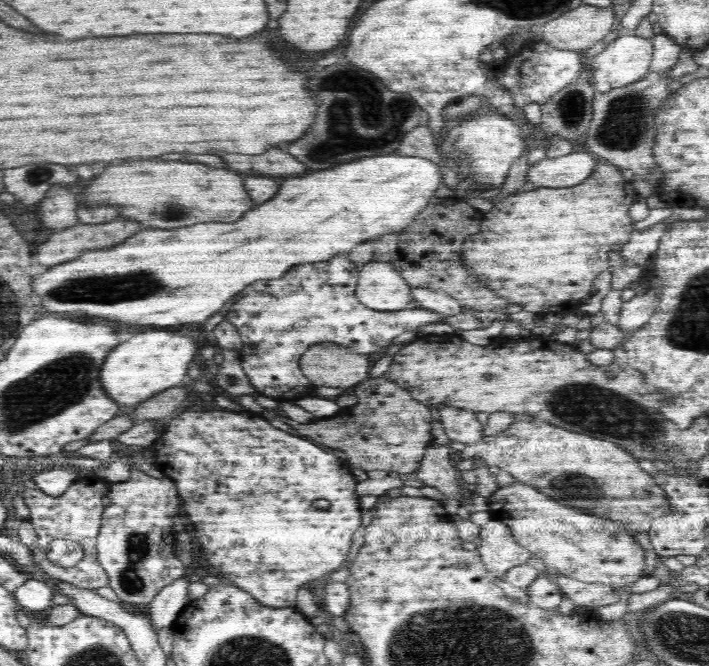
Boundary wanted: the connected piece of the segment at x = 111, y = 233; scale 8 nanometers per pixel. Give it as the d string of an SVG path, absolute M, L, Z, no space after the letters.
M114 220L98 226L76 224L74 228L64 229L64 232L52 233L44 244L38 246L34 258L42 266L54 266L72 260L86 250L102 250L116 246L138 230L140 224L130 220Z

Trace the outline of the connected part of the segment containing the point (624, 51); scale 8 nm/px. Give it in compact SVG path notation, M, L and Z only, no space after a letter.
M621 33L606 48L591 58L592 78L595 93L608 93L611 90L629 86L648 74L648 67L652 60L651 39L646 39L631 33Z

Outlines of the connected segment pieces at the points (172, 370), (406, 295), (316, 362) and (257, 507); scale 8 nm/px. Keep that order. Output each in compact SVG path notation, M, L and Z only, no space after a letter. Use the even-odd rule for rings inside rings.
M168 330L140 332L132 340L124 340L118 348L110 351L106 364L102 364L99 380L102 380L104 392L119 406L140 404L166 388L180 386L196 352L196 344L182 334Z
M370 261L358 271L358 276L354 294L368 308L394 312L404 309L413 300L411 286L393 264Z
M314 344L300 358L304 376L316 386L345 388L351 391L369 377L370 362L366 355L340 344Z
M220 408L209 411L182 409L176 416L165 426L165 433L160 433L158 438L149 446L153 452L153 464L163 473L163 476L174 480L176 488L178 488L178 496L184 500L184 510L192 522L192 526L196 528L196 538L198 544L204 552L204 556L208 558L208 564L212 568L216 568L218 572L222 572L220 577L236 584L236 587L248 592L259 604L268 608L295 608L298 604L298 590L328 574L342 568L346 564L348 550L352 546L352 536L354 532L360 528L362 524L362 512L358 506L358 496L354 494L357 480L352 478L352 474L348 472L346 460L323 450L322 447L314 446L310 439L300 438L300 436L292 436L288 432L282 432L278 428L274 428L272 424L268 424L264 418L260 418L254 412L226 412ZM324 498L330 500L330 508L328 510L318 510L312 506L314 500Z

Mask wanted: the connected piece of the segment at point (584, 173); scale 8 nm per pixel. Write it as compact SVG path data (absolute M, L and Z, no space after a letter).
M584 148L558 158L545 157L527 168L525 178L544 188L573 187L592 174L598 160Z

